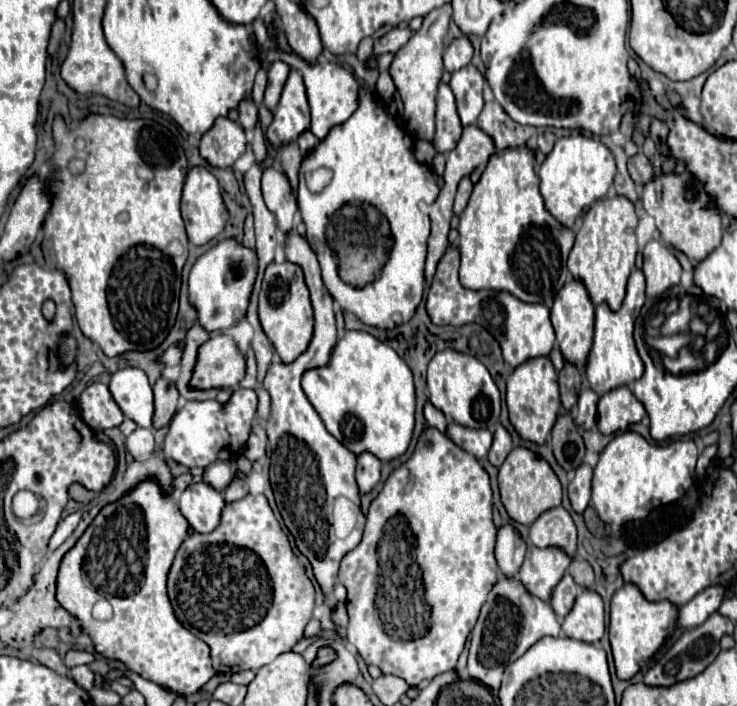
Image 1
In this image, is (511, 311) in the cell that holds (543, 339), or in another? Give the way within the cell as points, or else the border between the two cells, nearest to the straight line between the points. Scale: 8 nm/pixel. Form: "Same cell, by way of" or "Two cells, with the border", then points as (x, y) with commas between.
Same cell, by way of (540, 340)

